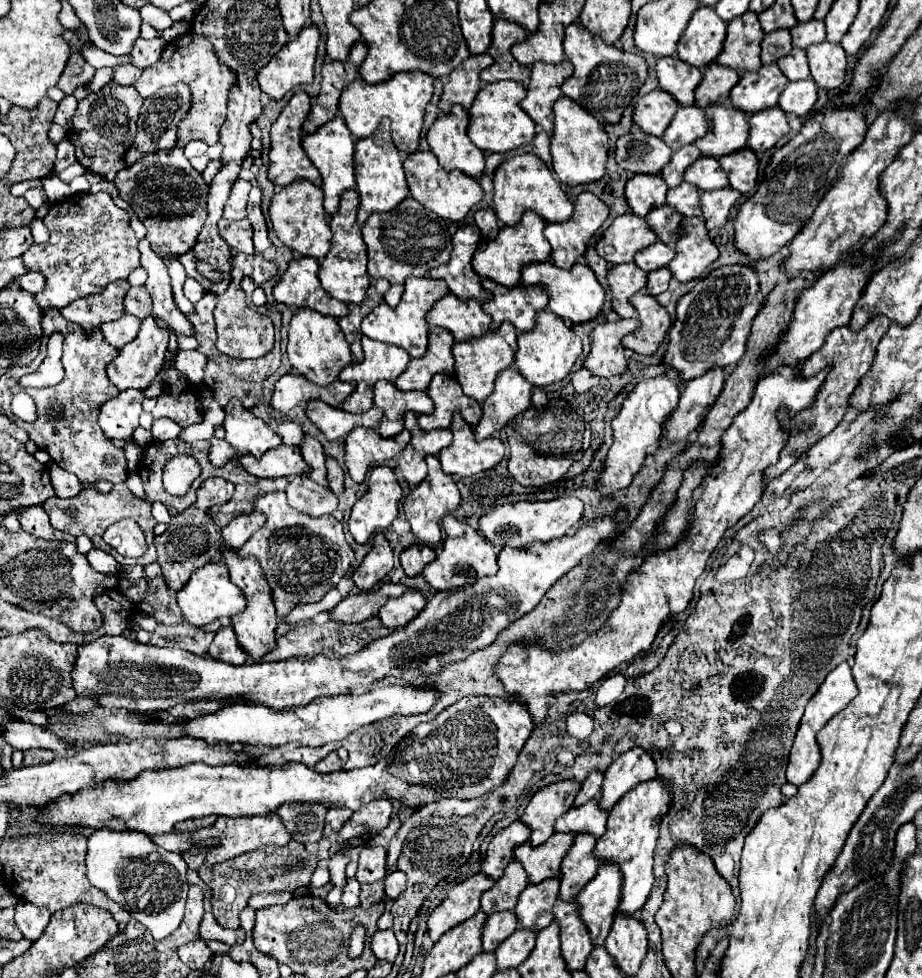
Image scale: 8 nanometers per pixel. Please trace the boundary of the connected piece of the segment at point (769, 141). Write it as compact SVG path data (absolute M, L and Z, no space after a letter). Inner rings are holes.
M777 106L767 108L765 112L755 112L749 118L749 126L751 130L749 130L747 148L753 152L765 152L773 148L779 142L779 138L783 138L789 132L787 116Z

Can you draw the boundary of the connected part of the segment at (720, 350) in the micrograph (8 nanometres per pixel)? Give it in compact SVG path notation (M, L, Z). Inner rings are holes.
M723 266L699 280L677 302L677 318L669 330L669 346L663 354L663 364L673 366L681 382L703 376L715 366L737 362L751 332L751 322L763 304L757 272L749 266Z

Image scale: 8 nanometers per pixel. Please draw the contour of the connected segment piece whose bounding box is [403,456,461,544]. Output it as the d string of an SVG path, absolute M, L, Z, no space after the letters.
M427 456L425 462L429 466L429 474L417 488L411 490L411 494L403 502L403 508L405 508L407 520L411 522L413 534L425 544L437 544L441 540L441 520L443 520L443 516L447 516L451 510L455 510L459 506L461 494L453 482L453 478L441 470L437 456Z

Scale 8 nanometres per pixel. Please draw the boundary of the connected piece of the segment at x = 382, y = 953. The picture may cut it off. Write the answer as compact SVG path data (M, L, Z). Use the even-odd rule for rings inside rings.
M377 930L371 938L371 950L379 960L393 962L397 952L399 952L397 938L395 938L393 930Z

